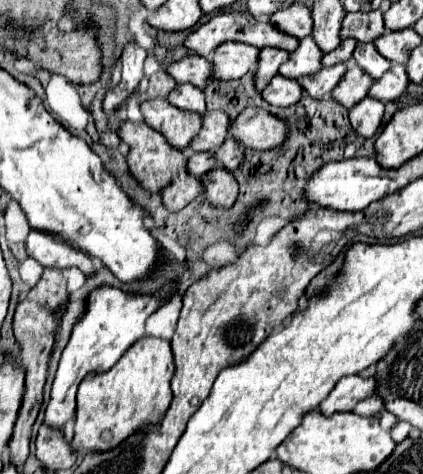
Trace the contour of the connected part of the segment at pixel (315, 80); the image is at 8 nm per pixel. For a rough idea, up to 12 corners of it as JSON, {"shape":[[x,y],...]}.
{"shape":[[346,66],[322,68],[298,80],[310,98],[328,98]]}

